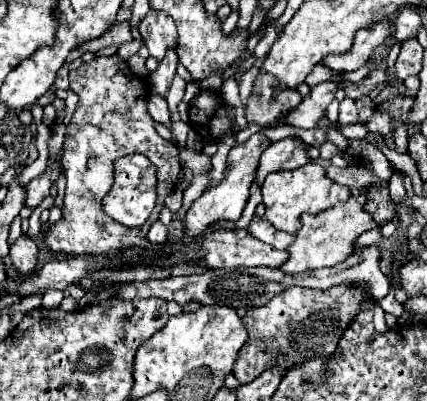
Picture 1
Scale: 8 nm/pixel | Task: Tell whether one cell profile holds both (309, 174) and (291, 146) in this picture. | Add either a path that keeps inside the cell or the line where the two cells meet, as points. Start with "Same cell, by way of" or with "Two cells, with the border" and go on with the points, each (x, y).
Two cells, with the border (261, 186), (264, 179), (270, 173), (281, 171), (283, 168), (287, 168), (287, 170), (300, 169), (300, 167), (304, 167), (304, 165), (311, 161)

